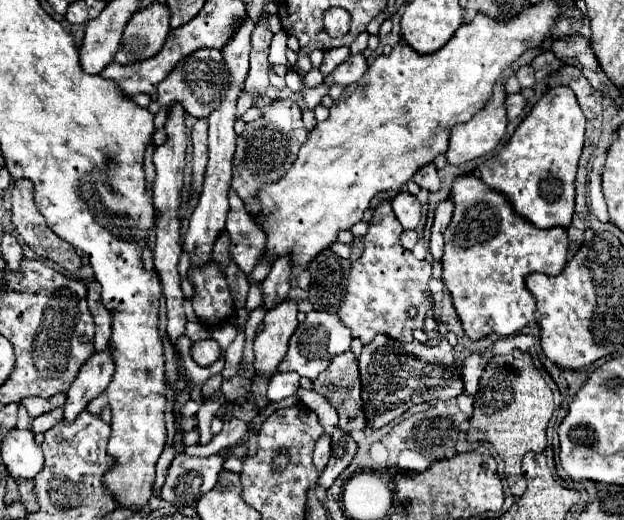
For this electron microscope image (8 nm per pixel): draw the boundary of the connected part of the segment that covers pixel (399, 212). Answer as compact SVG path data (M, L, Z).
M400 191L392 199L392 209L394 209L394 215L402 223L404 229L416 229L416 225L420 223L422 207L420 207L420 201L412 193Z

